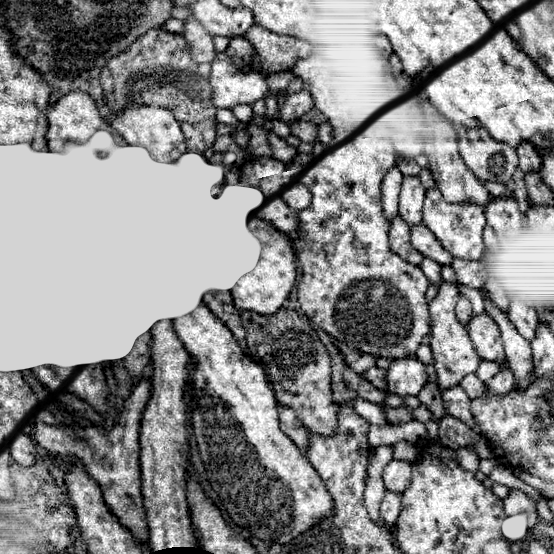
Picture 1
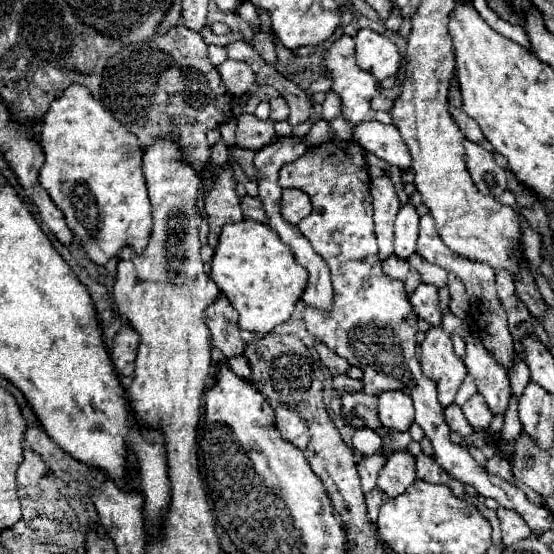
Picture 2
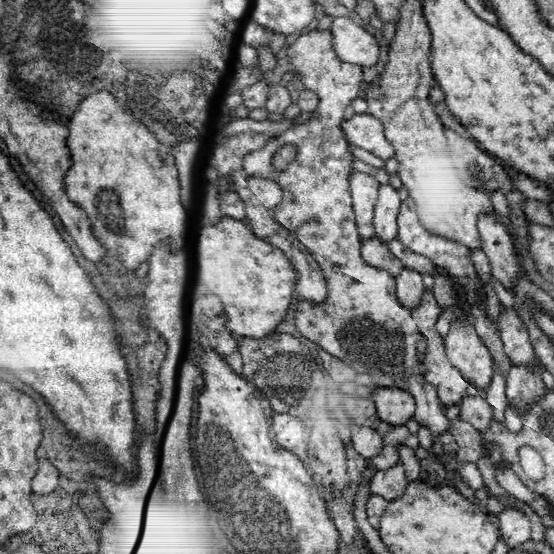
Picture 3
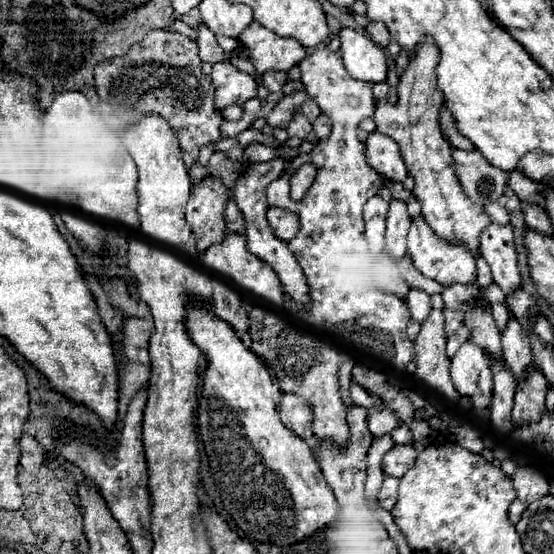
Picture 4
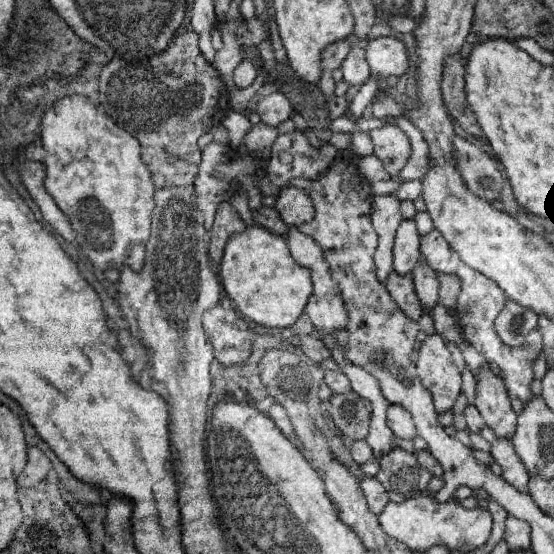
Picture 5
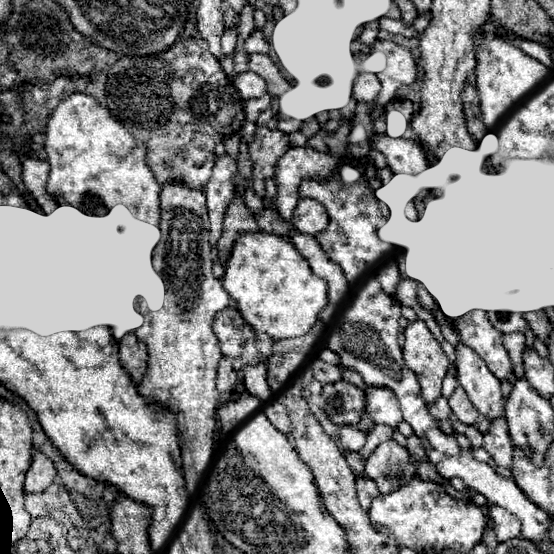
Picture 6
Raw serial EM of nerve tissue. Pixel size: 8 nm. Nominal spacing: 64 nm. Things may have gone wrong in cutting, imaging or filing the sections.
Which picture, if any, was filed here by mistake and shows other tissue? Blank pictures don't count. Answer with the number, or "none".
none

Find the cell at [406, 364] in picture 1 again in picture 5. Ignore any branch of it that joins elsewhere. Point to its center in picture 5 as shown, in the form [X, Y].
[402, 424]

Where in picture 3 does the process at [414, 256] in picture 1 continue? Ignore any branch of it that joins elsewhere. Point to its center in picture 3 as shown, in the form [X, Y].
[376, 253]

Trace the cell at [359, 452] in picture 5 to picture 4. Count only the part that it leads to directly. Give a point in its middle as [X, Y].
[381, 420]

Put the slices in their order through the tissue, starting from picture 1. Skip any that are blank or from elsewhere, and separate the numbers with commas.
1, 4, 3, 2, 6, 5

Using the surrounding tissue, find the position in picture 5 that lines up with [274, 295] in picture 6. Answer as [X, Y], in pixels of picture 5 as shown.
[262, 286]

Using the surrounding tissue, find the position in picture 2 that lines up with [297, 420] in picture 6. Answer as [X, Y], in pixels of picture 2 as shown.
[310, 430]

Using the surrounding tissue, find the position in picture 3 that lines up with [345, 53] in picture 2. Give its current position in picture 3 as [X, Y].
[327, 44]

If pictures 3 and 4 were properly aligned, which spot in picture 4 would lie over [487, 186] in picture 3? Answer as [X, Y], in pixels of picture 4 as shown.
[498, 205]

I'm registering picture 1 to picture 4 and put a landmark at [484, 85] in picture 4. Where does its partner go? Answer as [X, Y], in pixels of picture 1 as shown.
[467, 71]

